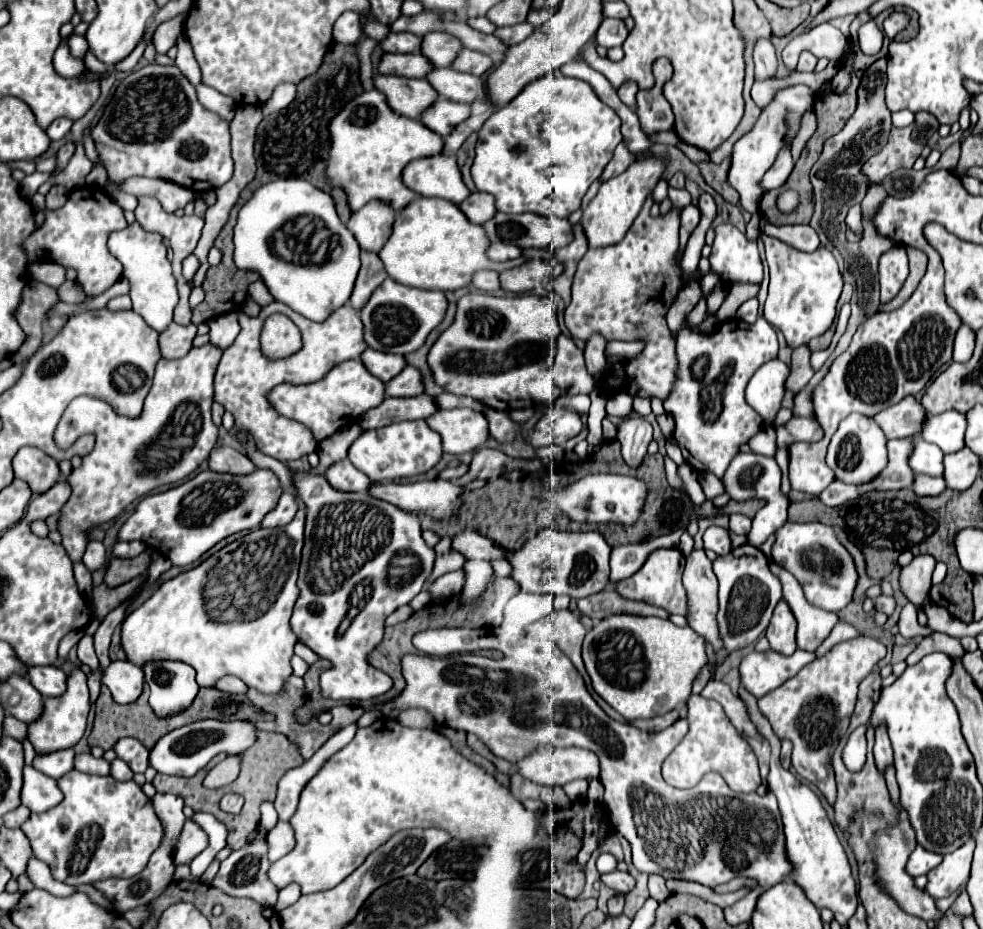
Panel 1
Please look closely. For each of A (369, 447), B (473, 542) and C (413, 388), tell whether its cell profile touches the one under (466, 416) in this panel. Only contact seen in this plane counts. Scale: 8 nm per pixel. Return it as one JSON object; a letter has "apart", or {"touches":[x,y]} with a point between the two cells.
{"A":{"touches":[437,432]},"B":"apart","C":"apart"}

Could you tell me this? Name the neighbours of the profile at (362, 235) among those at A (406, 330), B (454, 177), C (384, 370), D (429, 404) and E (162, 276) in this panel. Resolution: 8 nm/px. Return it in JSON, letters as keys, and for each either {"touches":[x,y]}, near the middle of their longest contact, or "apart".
{"A":"apart","B":"apart","C":"apart","D":"apart","E":"apart"}

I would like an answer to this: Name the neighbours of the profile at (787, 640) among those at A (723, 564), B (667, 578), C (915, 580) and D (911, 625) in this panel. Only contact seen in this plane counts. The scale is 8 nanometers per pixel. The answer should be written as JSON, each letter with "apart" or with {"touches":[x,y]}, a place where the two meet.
{"A":{"touches":[771,616]},"B":"apart","C":"apart","D":"apart"}

